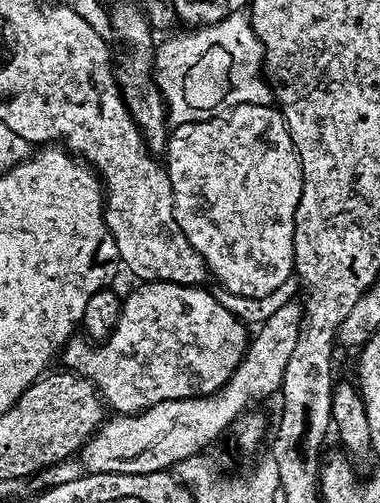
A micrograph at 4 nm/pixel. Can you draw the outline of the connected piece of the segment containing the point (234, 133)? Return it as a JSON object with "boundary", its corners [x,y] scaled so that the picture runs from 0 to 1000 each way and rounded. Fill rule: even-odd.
{"boundary":[[[624,209],[605,221],[537,237],[529,245],[468,247],[439,270],[439,298],[434,302],[434,330],[439,350],[455,376],[455,400],[461,402],[461,429],[466,447],[476,447],[476,463],[529,503],[529,511],[545,521],[547,541],[576,553],[574,569],[608,584],[632,590],[697,590],[721,575],[737,573],[750,555],[771,547],[776,535],[776,505],[771,503],[771,455],[776,453],[776,425],[782,408],[792,400],[792,376],[797,374],[797,338],[782,296],[771,288],[771,272],[755,254],[755,243],[745,239],[745,223],[724,209]]]}

